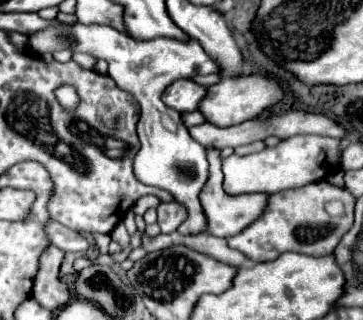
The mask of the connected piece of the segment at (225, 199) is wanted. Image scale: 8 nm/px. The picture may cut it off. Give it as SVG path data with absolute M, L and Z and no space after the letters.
M206 149L206 157L210 163L210 179L206 181L206 187L202 187L200 191L200 203L202 203L202 211L206 215L206 233L214 235L214 237L230 237L240 233L244 227L248 227L266 207L266 199L268 195L262 193L252 193L252 195L238 195L238 197L230 197L222 191L222 171L220 171L220 151L214 149Z

